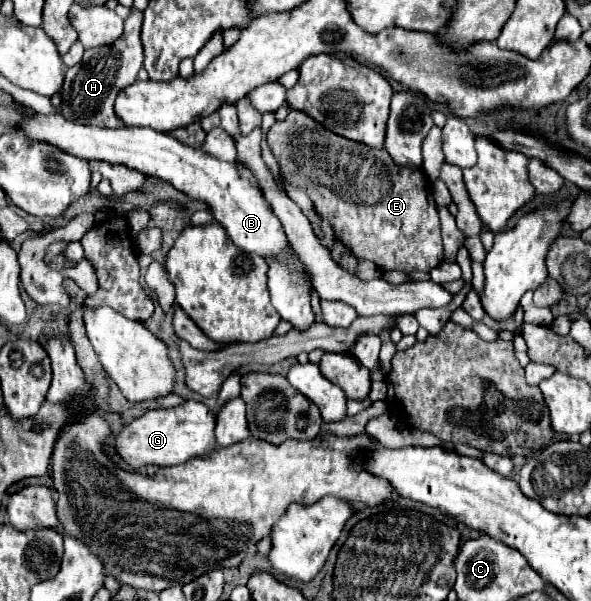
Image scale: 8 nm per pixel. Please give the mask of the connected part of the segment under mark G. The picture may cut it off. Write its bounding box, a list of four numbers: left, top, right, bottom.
[114,400,216,471]

